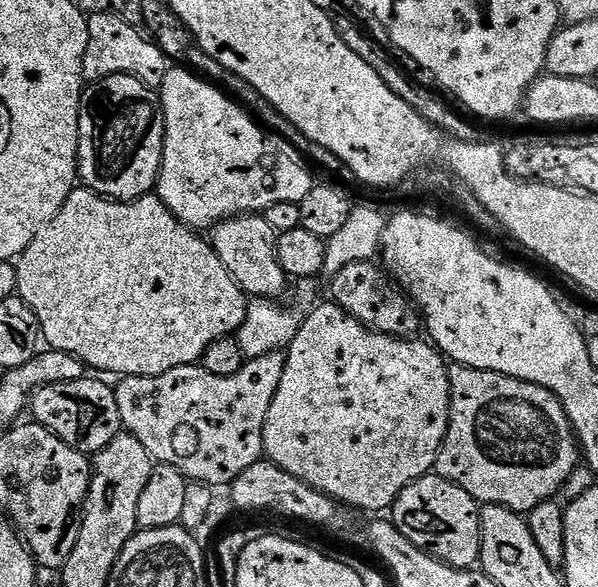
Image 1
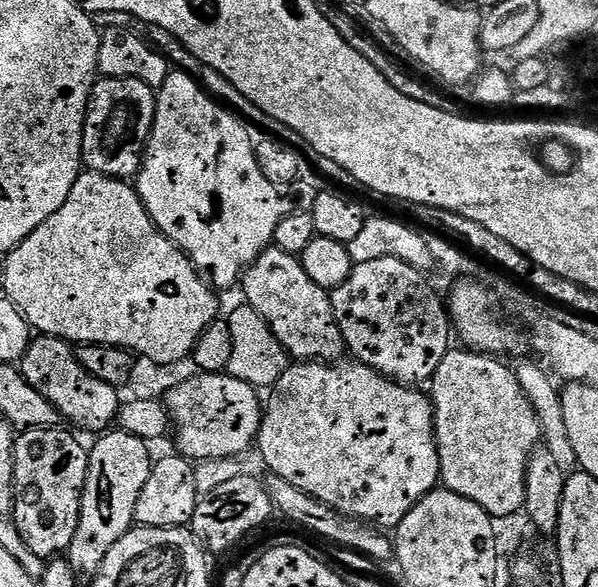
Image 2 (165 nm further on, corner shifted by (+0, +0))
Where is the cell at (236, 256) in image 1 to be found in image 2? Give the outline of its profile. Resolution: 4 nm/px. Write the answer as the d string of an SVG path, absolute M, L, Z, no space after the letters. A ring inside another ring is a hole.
M278 247L267 248L265 252L249 268L242 277L243 298L246 304L261 315L273 331L275 338L296 362L340 362L345 359L346 349L342 330L334 318L334 306L329 289L318 286L318 282L310 279L310 274L300 264L299 259L291 256L286 250Z

